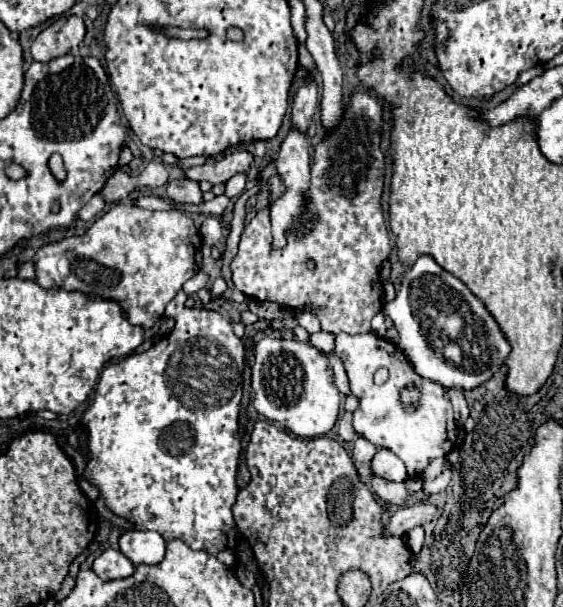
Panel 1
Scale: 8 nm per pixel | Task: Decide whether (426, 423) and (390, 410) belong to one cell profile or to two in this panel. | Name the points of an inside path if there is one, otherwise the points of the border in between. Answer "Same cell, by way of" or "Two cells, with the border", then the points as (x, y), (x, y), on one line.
Same cell, by way of (408, 428)

